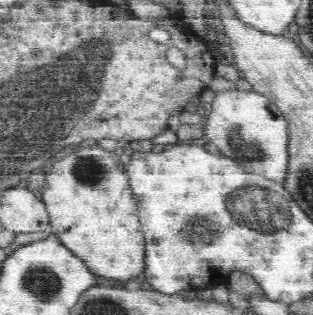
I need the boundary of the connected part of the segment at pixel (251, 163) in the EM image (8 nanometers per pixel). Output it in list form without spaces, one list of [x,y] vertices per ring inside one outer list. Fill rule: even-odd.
[[[253,90],[219,91],[214,96],[211,114],[203,123],[204,140],[213,142],[220,154],[235,159],[247,172],[283,184],[288,170],[288,122],[272,100]]]

